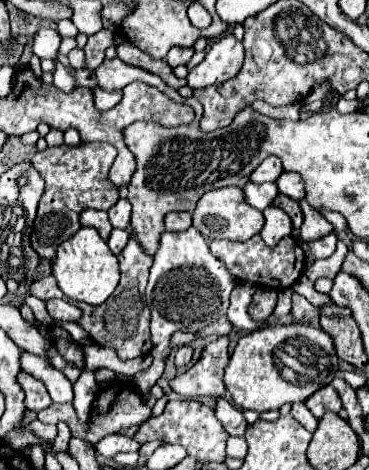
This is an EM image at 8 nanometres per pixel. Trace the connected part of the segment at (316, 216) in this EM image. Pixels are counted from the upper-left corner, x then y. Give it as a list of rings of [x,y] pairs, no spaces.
[[[300,200],[300,206],[302,206],[302,214],[304,214],[304,222],[302,222],[302,228],[300,228],[300,238],[304,242],[314,242],[314,240],[324,238],[326,234],[334,232],[332,224],[318,210],[314,210],[306,200]]]

